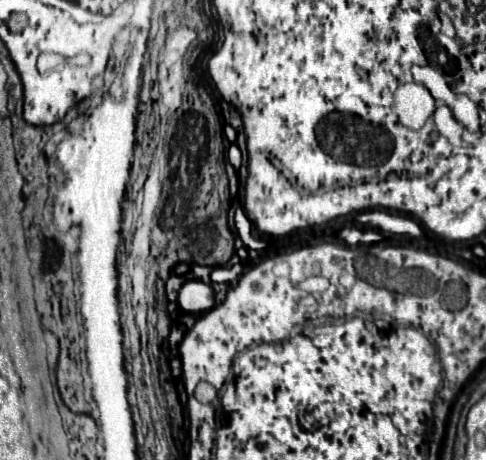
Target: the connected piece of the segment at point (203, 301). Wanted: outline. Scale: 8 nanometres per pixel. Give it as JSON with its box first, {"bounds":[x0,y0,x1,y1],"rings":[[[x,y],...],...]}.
{"bounds":[178,280,214,314],"rings":[[[200,280],[186,282],[178,292],[178,304],[188,314],[200,314],[214,308],[214,292]]]}

